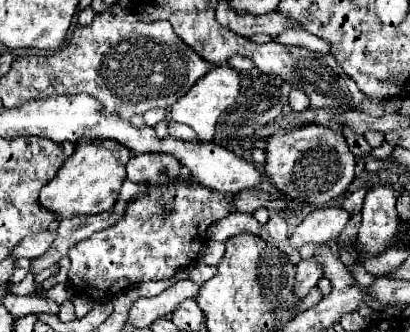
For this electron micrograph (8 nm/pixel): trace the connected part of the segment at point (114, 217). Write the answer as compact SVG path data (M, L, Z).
M124 180L122 194L112 210L60 220L58 238L54 246L50 246L50 250L42 258L32 262L32 274L40 274L44 268L50 268L52 264L56 264L62 256L68 256L68 250L76 246L80 240L88 238L92 232L98 232L116 224L122 218L122 212L126 212L126 204L130 204L132 198L136 198L136 194L142 194L142 192L146 192L146 184L132 184L130 180Z

